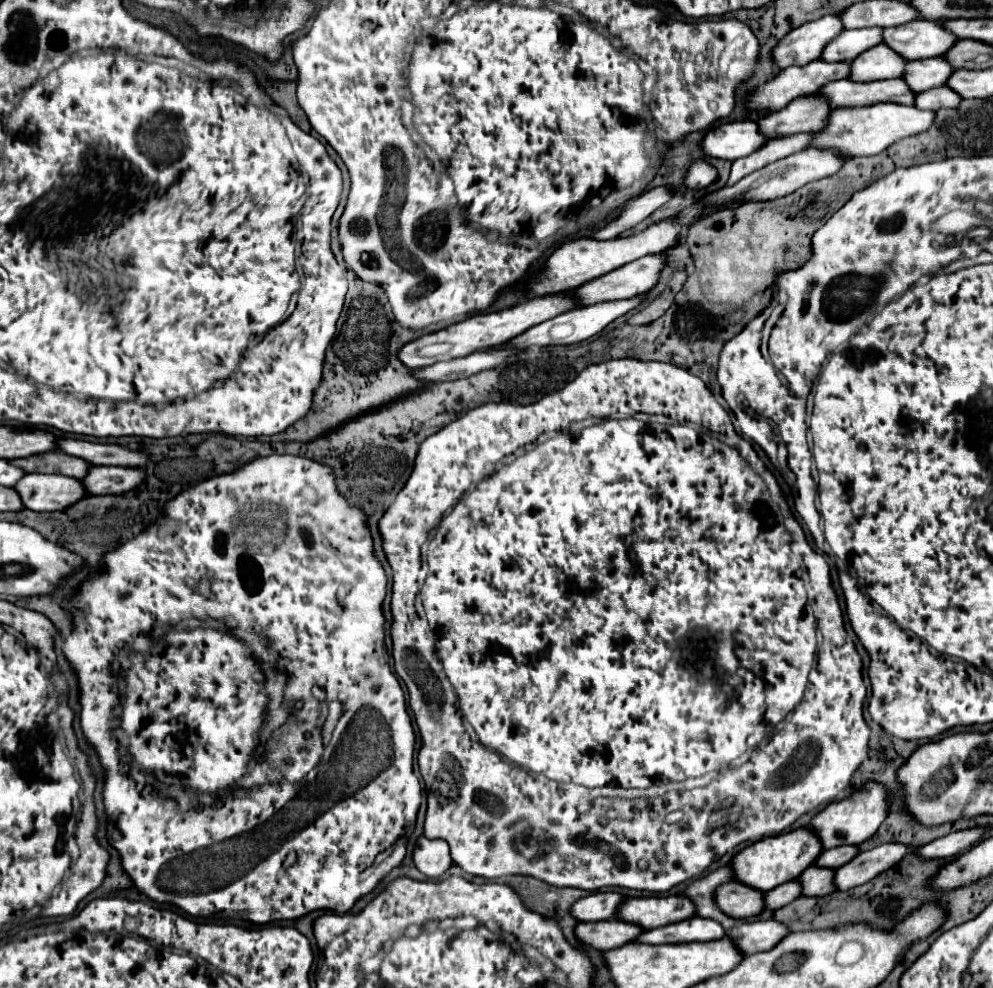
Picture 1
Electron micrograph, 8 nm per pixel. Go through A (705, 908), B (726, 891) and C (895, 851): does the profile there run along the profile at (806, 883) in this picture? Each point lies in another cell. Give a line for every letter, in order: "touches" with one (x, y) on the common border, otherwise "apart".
A: apart
B: apart
C: touches (833, 880)

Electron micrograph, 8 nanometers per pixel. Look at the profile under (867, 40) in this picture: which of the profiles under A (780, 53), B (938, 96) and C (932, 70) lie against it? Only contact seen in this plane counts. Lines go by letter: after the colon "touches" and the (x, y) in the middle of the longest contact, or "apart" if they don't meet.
A: touches (829, 41)
B: apart
C: apart

